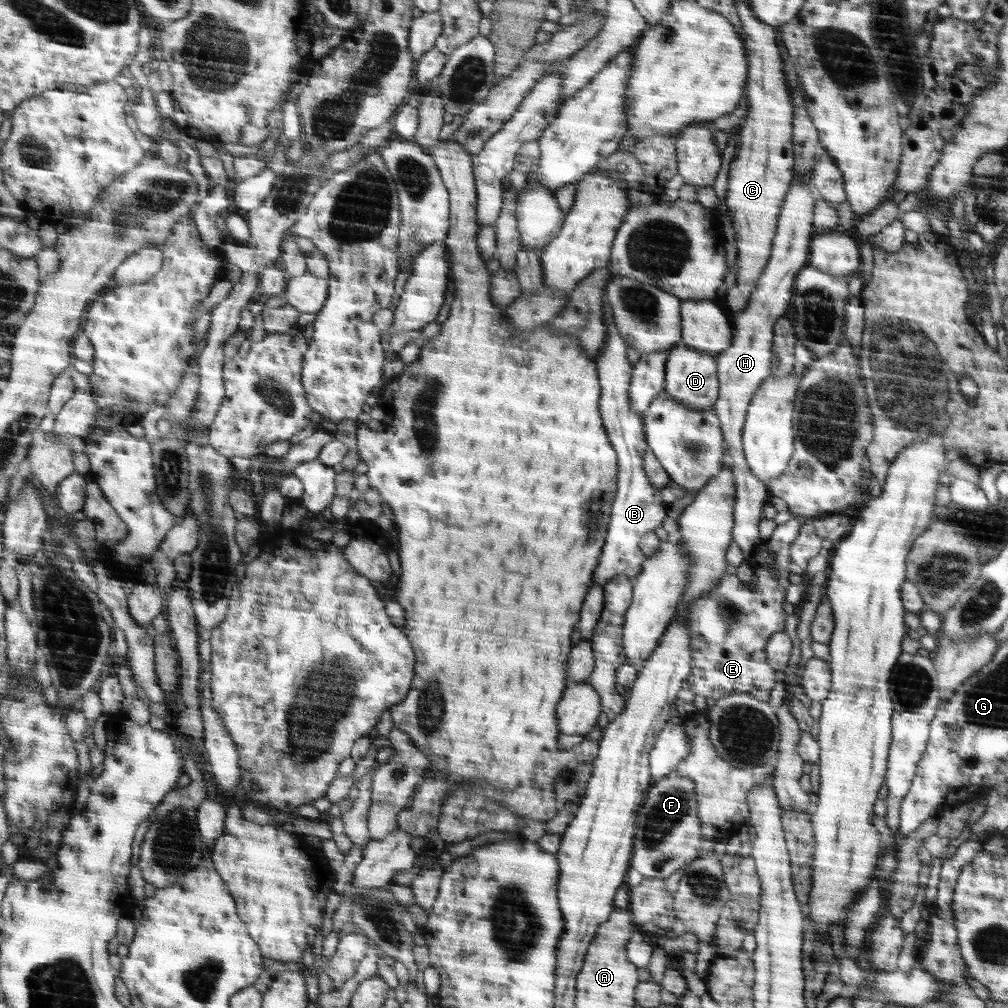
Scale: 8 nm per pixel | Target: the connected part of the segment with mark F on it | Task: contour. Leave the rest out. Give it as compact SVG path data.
M676 771L656 780L656 786L652 786L647 801L639 812L639 830L635 838L635 852L632 853L632 868L642 876L664 880L676 870L686 868L688 862L702 856L695 793L694 782Z

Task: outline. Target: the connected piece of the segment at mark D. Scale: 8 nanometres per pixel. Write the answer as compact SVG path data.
M675 345L670 354L668 354L668 361L666 366L666 388L664 392L688 406L688 408L696 410L713 409L715 402L719 398L719 372L718 359L714 355L708 355L696 351L691 347L682 345Z

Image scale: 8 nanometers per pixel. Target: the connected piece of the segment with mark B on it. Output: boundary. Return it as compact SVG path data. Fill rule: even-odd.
M606 288L602 293L602 302L604 302L603 320L606 341L595 358L601 386L599 406L604 429L606 429L608 441L616 451L618 463L617 490L611 508L608 536L600 556L600 570L596 570L596 584L603 588L616 577L624 576L634 580L639 576L647 562L644 552L640 550L640 540L648 532L662 527L662 520L666 520L666 506L664 506L662 490L651 482L644 470L643 457L650 449L647 445L646 426L644 426L643 415L634 411L631 406L632 364L628 362L626 341L620 335L620 328L612 317L612 307L608 303Z

